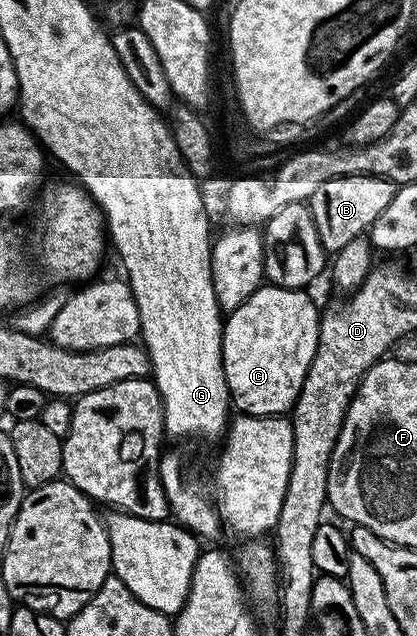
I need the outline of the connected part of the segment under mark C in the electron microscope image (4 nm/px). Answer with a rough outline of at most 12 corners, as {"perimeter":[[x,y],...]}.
{"perimeter":[[262,285],[221,329],[232,406],[292,412],[321,317]]}

